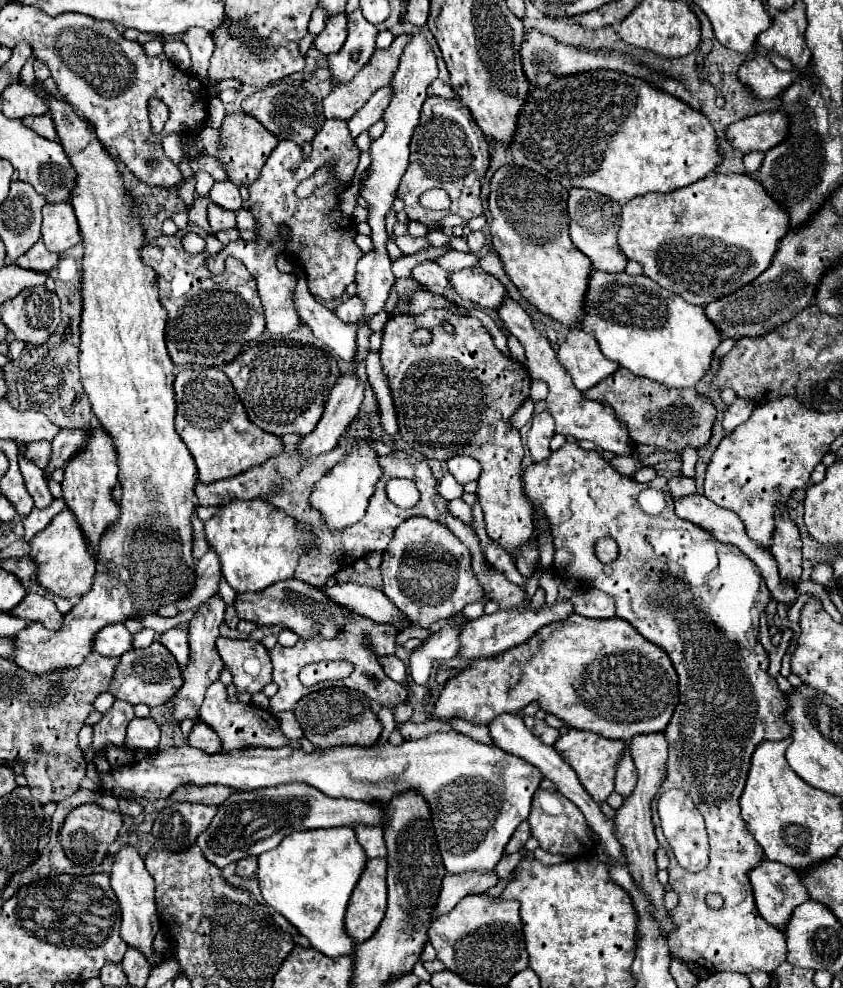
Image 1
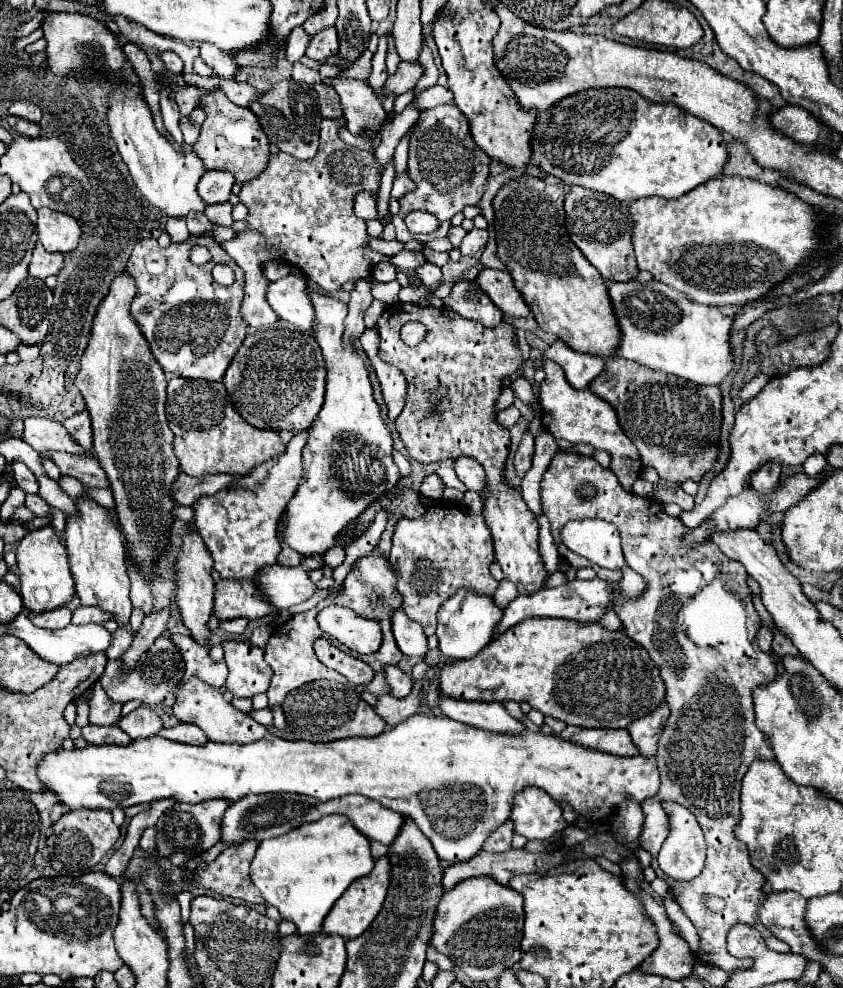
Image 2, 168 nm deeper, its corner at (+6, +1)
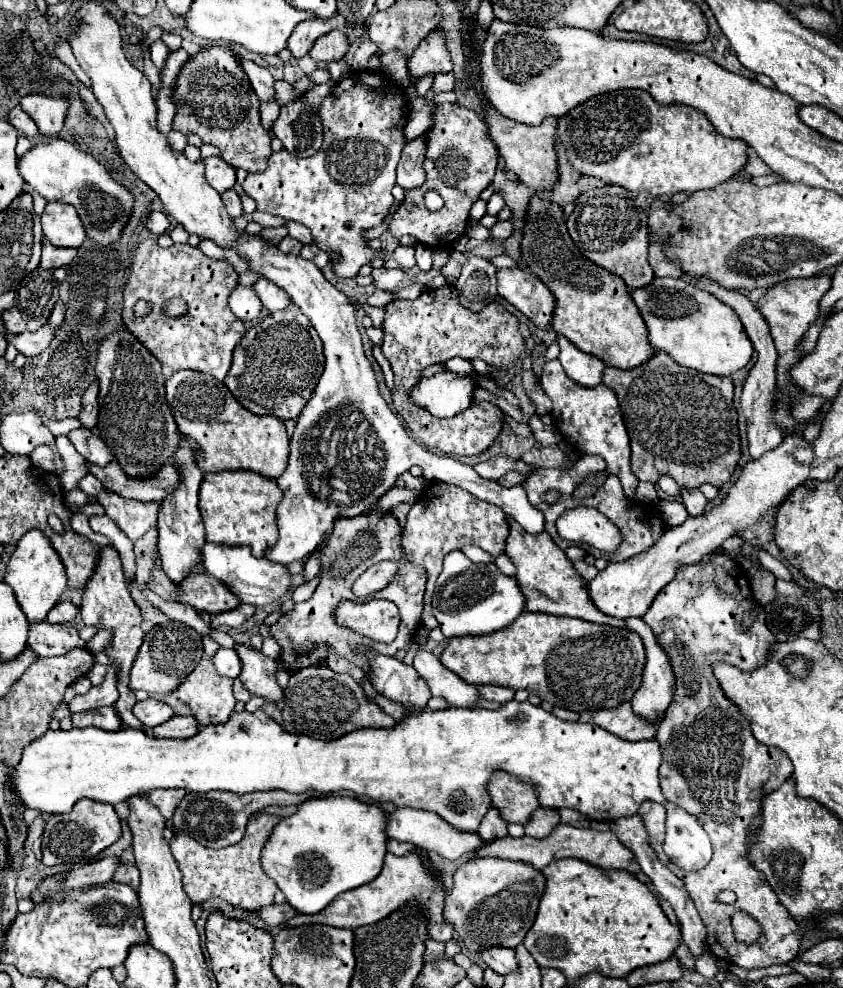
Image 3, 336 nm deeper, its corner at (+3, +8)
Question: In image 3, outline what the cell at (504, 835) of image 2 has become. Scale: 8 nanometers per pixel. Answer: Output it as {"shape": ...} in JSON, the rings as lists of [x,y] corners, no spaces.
{"shape":[[[490,807],[478,827],[478,835],[484,839],[484,841],[494,841],[494,839],[500,839],[500,837],[506,837],[508,835],[508,823],[500,817],[500,813]]]}

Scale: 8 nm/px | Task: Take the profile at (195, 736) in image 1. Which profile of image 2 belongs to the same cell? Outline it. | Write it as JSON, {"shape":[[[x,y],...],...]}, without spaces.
{"shape":[[[181,722],[181,724],[173,726],[173,728],[163,728],[163,730],[159,732],[159,736],[167,738],[167,740],[173,740],[173,742],[197,744],[197,746],[201,746],[201,744],[207,742],[205,732],[201,732],[201,730],[199,730],[197,726],[193,726],[193,724],[185,724],[185,722]]]}

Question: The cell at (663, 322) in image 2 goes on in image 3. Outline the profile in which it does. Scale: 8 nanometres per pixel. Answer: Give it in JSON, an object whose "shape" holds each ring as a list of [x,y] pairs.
{"shape":[[[656,277],[648,287],[632,291],[632,299],[638,305],[642,317],[648,325],[648,339],[650,339],[652,347],[668,353],[676,363],[696,369],[700,373],[708,373],[708,375],[732,375],[734,371],[746,367],[748,361],[752,359],[752,353],[754,353],[752,343],[750,343],[746,331],[742,329],[742,323],[740,323],[738,315],[732,311],[732,307],[720,303],[714,295],[710,295],[702,289],[696,289],[692,283],[688,283],[684,279]]]}

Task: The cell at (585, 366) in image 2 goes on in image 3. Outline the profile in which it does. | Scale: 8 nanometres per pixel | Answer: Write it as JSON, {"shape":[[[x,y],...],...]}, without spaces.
{"shape":[[[558,335],[558,345],[560,345],[558,359],[560,359],[566,375],[570,375],[570,379],[574,379],[578,385],[586,385],[586,387],[594,387],[594,385],[602,383],[606,365],[598,357],[592,357],[590,353],[580,351],[562,335]]]}

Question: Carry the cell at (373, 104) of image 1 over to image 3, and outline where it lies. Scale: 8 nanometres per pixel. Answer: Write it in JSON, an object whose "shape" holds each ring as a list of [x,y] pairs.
{"shape":[[[436,29],[422,39],[422,43],[416,47],[414,55],[408,59],[408,71],[412,77],[424,77],[424,75],[452,71],[452,59],[450,59],[448,47],[446,47],[444,31]]]}

